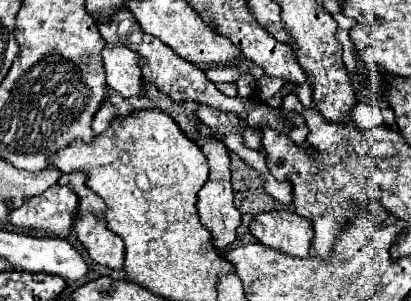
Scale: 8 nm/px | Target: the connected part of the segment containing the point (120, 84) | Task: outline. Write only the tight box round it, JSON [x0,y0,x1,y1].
[102,45,146,97]

